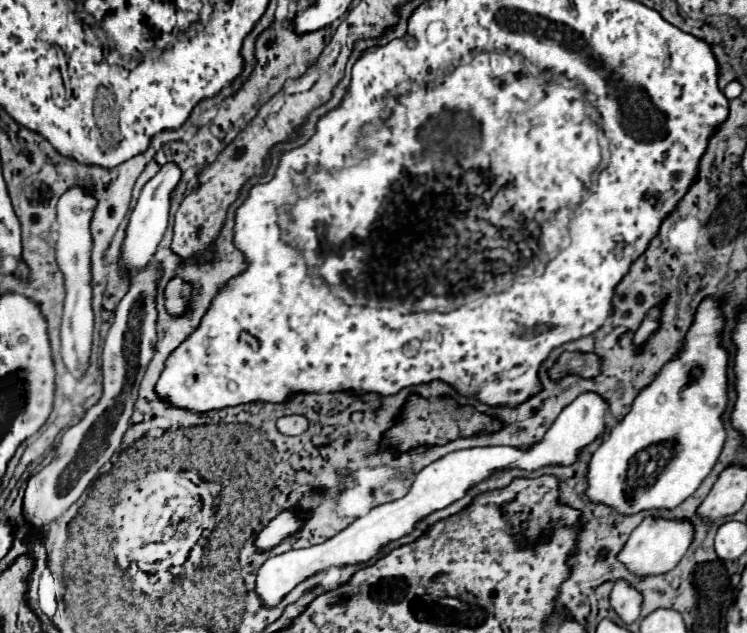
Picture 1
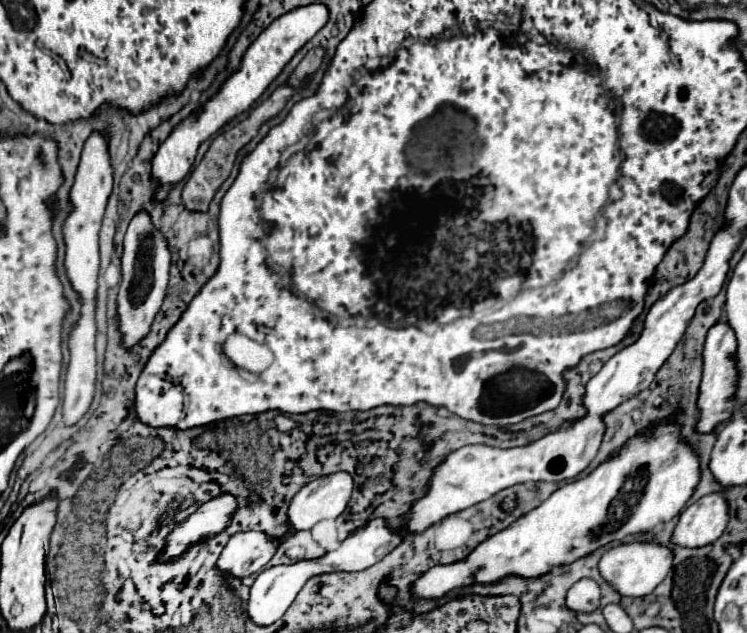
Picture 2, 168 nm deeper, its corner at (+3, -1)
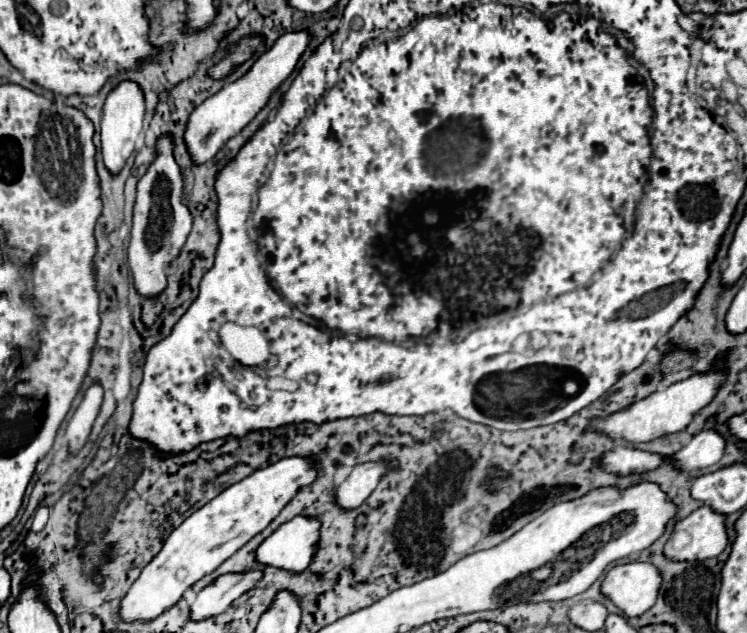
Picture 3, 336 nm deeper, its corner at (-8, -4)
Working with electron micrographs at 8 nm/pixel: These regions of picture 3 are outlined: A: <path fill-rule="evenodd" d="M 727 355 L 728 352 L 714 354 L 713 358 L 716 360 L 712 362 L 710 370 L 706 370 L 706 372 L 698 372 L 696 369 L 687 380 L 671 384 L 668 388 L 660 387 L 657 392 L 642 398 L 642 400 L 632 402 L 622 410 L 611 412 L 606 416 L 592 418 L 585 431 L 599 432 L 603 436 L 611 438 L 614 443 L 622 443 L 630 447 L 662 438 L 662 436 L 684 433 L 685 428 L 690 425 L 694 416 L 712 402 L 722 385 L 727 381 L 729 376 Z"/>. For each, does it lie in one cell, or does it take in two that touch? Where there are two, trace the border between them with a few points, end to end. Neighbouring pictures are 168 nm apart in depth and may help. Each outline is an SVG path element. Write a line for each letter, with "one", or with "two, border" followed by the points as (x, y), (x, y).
A: one

